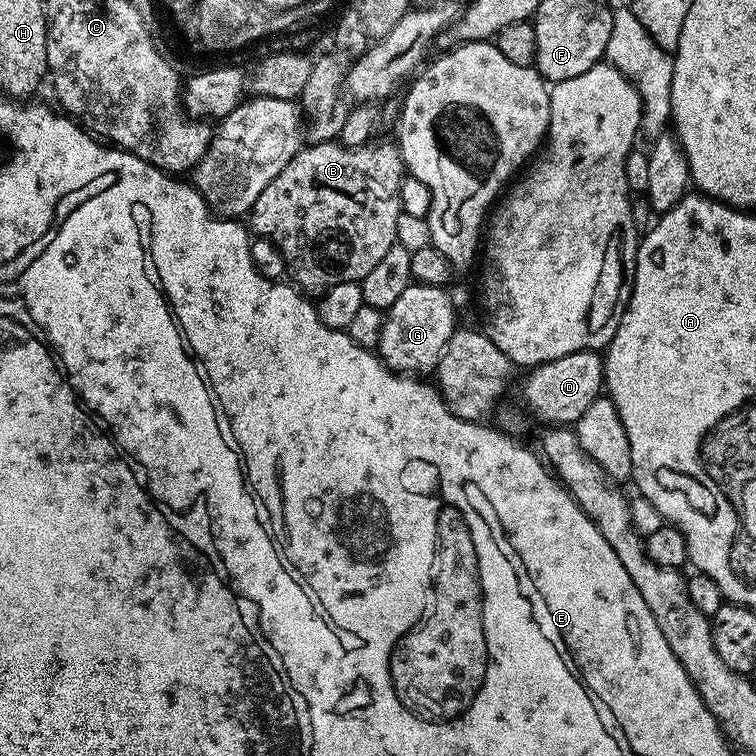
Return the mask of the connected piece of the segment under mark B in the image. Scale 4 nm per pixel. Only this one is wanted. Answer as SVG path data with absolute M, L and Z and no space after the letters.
M336 140L309 143L254 202L251 231L269 236L280 247L301 293L322 294L338 282L364 280L396 244L404 159L393 141L375 144L348 148Z

